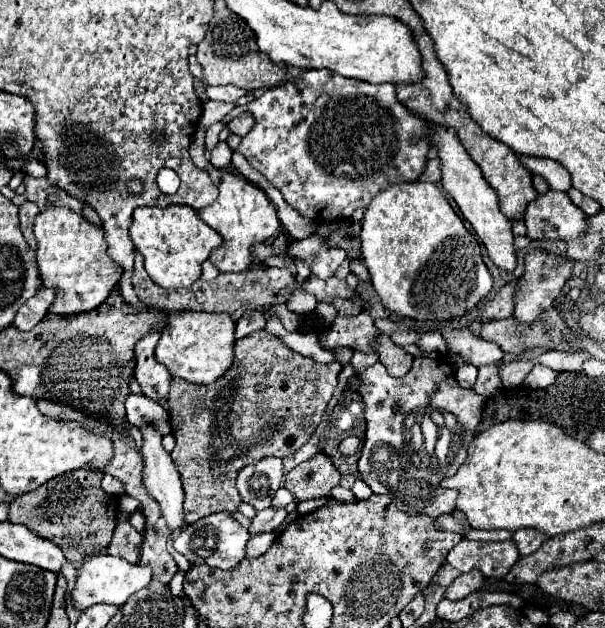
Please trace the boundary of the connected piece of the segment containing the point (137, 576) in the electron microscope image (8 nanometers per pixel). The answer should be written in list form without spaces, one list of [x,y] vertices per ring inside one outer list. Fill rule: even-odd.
[[[98,554],[98,556],[88,558],[80,566],[76,586],[72,590],[72,604],[80,612],[98,604],[98,602],[122,606],[132,594],[142,590],[150,582],[150,578],[152,578],[152,570],[148,566],[130,564],[124,558],[116,558],[116,556],[110,556],[110,554]]]

